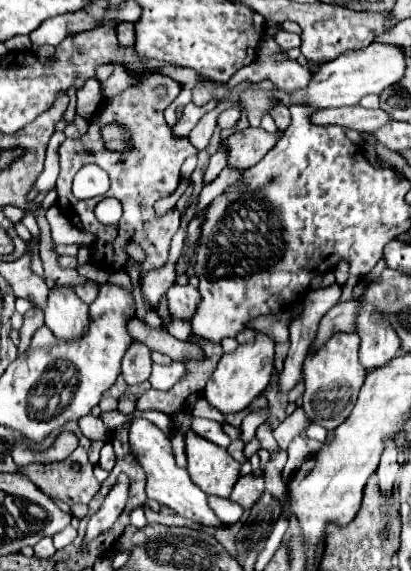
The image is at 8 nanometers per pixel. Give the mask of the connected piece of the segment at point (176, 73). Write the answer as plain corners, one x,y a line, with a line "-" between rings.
161,66
159,72
171,76
173,80
177,80
181,84
181,88
189,88
189,90
197,84
197,80
203,78
203,76
195,74
195,72
191,72
191,68
179,68
179,66

